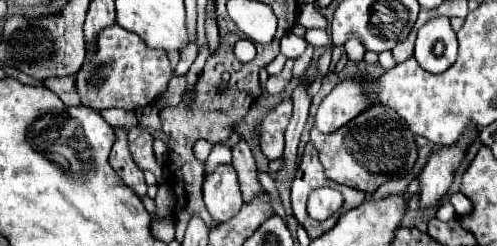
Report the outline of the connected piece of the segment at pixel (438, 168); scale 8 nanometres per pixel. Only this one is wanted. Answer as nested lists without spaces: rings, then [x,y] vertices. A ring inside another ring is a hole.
[[[467,131],[459,143],[451,147],[435,147],[427,165],[417,175],[419,179],[419,191],[421,191],[421,207],[435,207],[439,205],[439,199],[447,193],[453,173],[459,167],[467,145],[477,137],[477,131]]]

